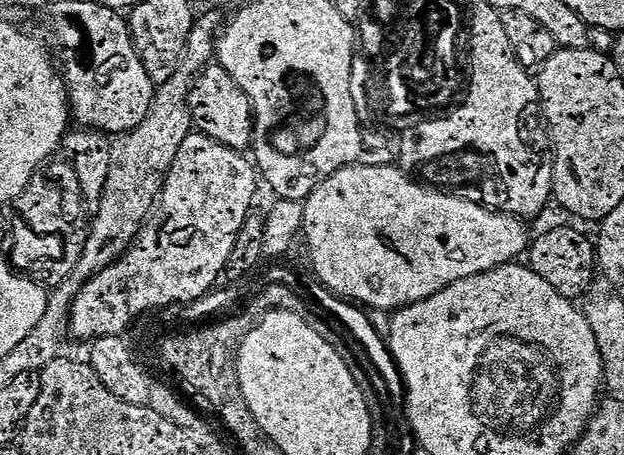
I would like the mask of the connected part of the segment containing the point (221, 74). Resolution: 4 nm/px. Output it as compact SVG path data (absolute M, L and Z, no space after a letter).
M218 64L206 66L202 74L195 79L189 92L187 107L191 113L191 125L198 133L217 140L217 144L225 144L225 148L243 152L252 145L255 137L255 115L251 112L251 101L245 92Z

